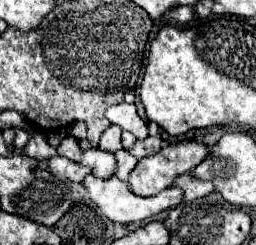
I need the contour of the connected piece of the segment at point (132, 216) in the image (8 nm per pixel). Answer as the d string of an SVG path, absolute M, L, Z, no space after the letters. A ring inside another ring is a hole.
M87 175L83 179L83 187L87 189L89 199L101 211L101 215L107 217L109 221L121 223L121 225L149 219L149 217L153 217L153 215L157 215L157 213L161 213L161 211L165 211L165 209L175 207L175 205L181 203L181 189L177 189L177 187L169 187L169 189L165 189L165 191L153 195L153 197L139 197L139 195L131 193L129 187L127 187L127 183L121 181L121 179L117 179L115 175L109 177L109 179L99 179L95 175Z

